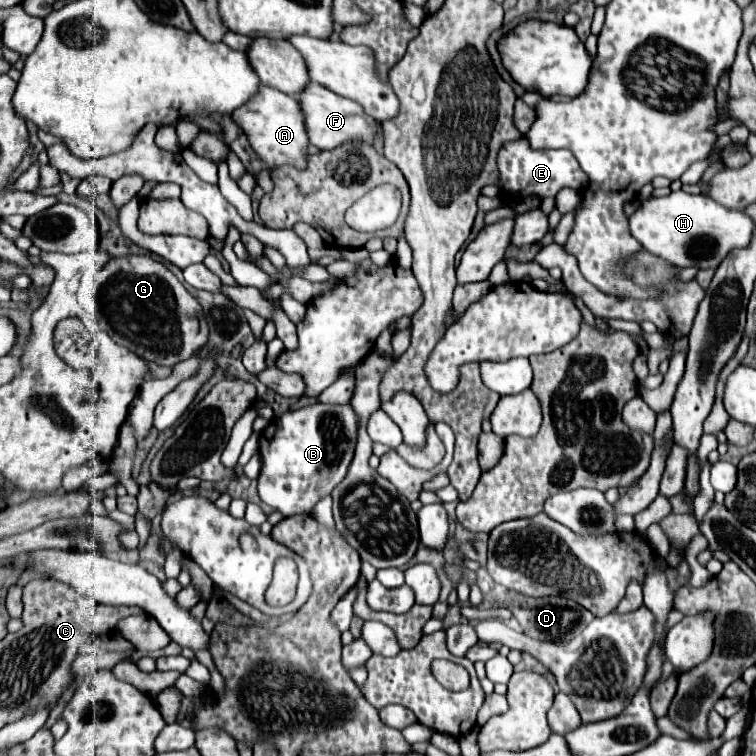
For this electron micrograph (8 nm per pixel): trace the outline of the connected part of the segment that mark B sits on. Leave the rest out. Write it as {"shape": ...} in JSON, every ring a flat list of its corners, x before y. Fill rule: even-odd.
{"shape":[[315,402,271,420,259,434,261,474,257,492,261,502,283,516,311,514,313,506,345,478,355,452,355,438,355,412,349,404,327,406]]}

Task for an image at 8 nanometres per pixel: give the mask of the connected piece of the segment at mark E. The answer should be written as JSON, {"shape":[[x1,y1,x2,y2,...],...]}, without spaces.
{"shape":[[521,136,519,140,505,142,501,146,497,156,497,168,499,168,497,188,507,202,521,202,531,196,543,200,547,196,553,198,561,188,583,190,583,186,587,186,587,176,579,168,579,162,575,160,571,150,553,150,553,148,535,150,531,148,525,136]]}

